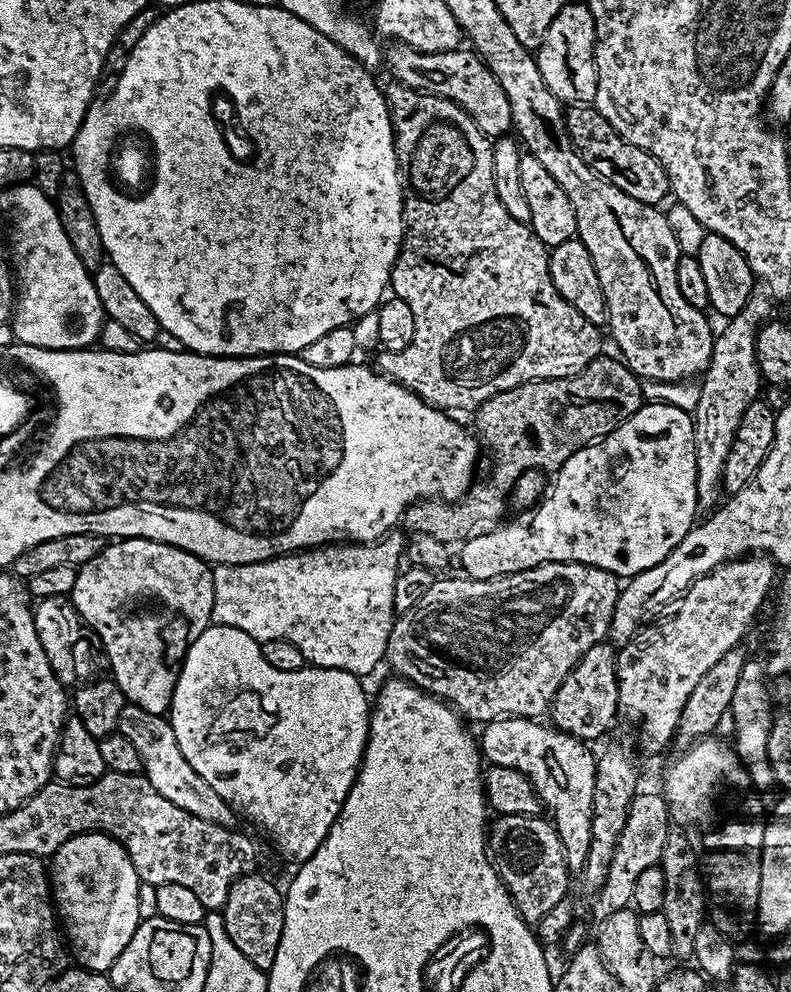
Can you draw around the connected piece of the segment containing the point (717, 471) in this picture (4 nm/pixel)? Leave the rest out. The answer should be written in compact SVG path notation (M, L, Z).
M760 294L751 296L743 310L737 316L731 317L725 323L728 325L721 332L719 329L718 335L712 341L712 357L698 384L700 397L694 413L694 427L696 430L694 446L696 447L696 498L701 505L712 503L712 505L715 505L721 499L719 496L722 496L722 477L724 475L726 454L730 454L730 446L734 442L736 431L746 414L746 410L758 399L762 392L760 367L756 364L756 336L770 316L770 313L768 313L769 297L764 296L760 296Z

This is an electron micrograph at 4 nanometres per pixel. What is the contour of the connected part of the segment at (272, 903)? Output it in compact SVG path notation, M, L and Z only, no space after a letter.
M245 874L240 876L228 887L228 897L224 903L222 915L226 926L226 934L230 934L230 942L234 942L234 946L238 946L238 950L242 950L242 954L246 954L246 958L250 958L250 962L254 962L254 966L258 966L266 974L274 966L278 942L282 938L284 896L281 889L279 892L266 877L256 875Z

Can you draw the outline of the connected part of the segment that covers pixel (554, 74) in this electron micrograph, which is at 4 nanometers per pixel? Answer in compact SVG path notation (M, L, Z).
M569 2L550 22L544 40L535 49L536 65L546 82L546 86L557 98L568 106L588 106L596 98L596 27L587 3Z

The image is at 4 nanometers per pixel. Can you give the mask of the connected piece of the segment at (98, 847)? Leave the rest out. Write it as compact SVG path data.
M102 832L72 836L52 853L52 903L59 919L68 923L66 936L70 941L71 955L72 952L76 955L75 963L79 967L87 968L89 972L107 973L118 954L126 950L141 922L138 910L141 883L140 875L134 870L123 846L113 836Z

